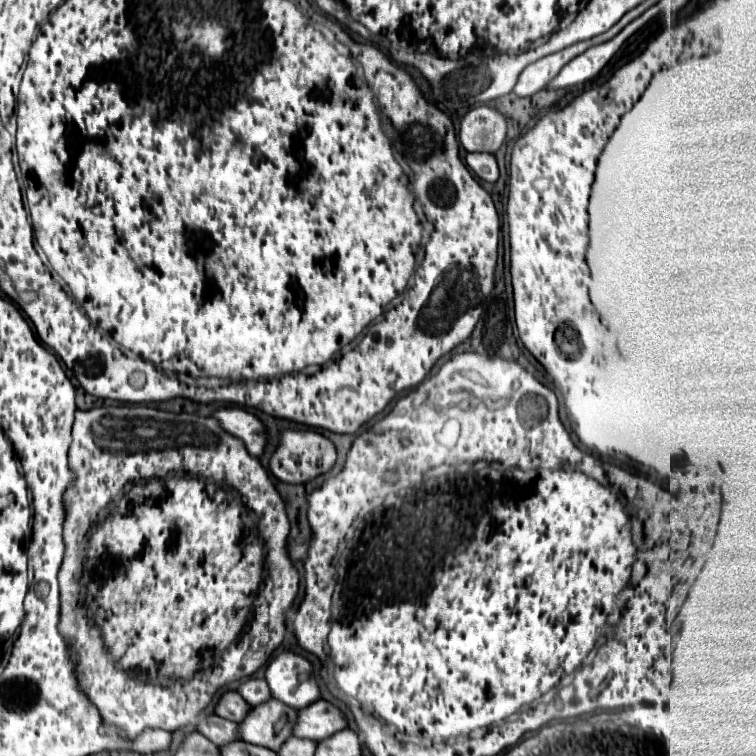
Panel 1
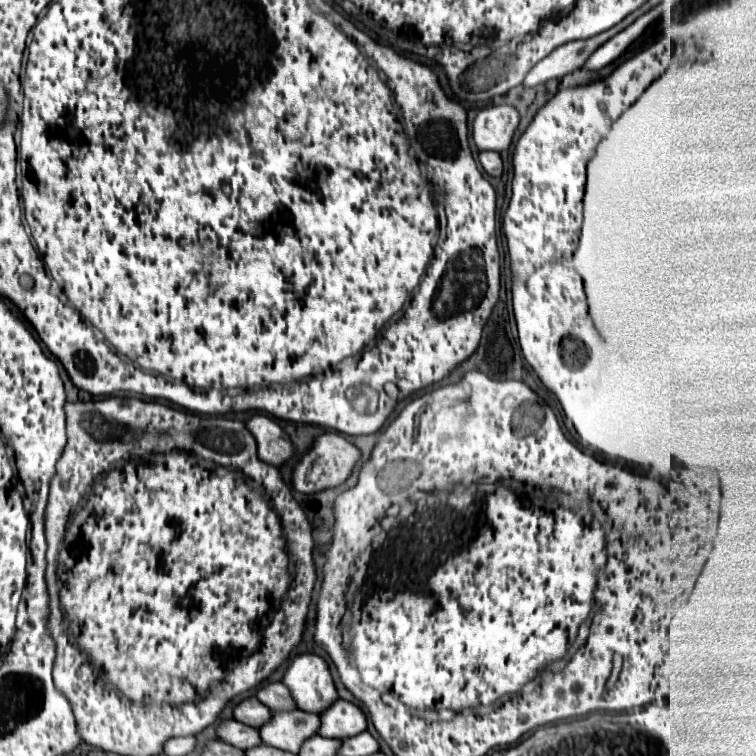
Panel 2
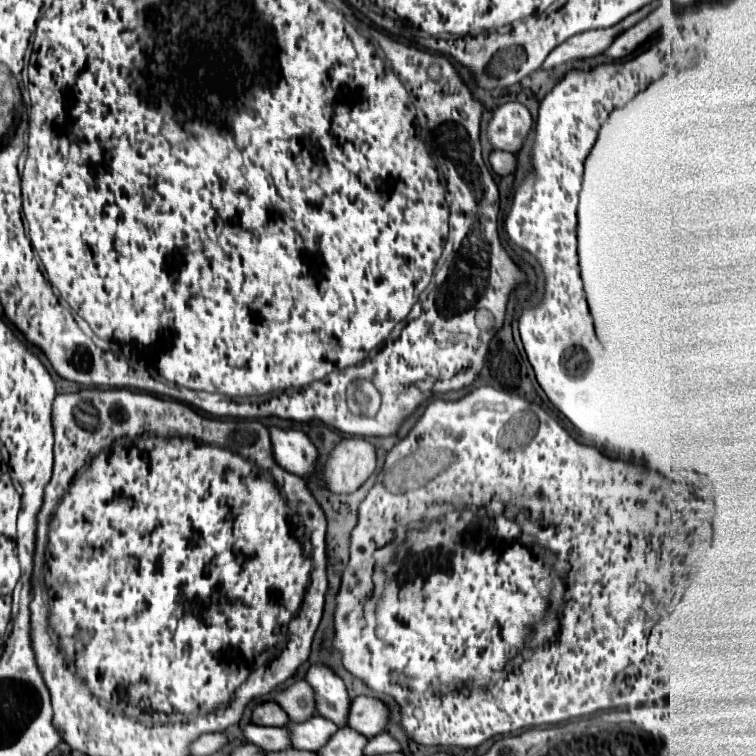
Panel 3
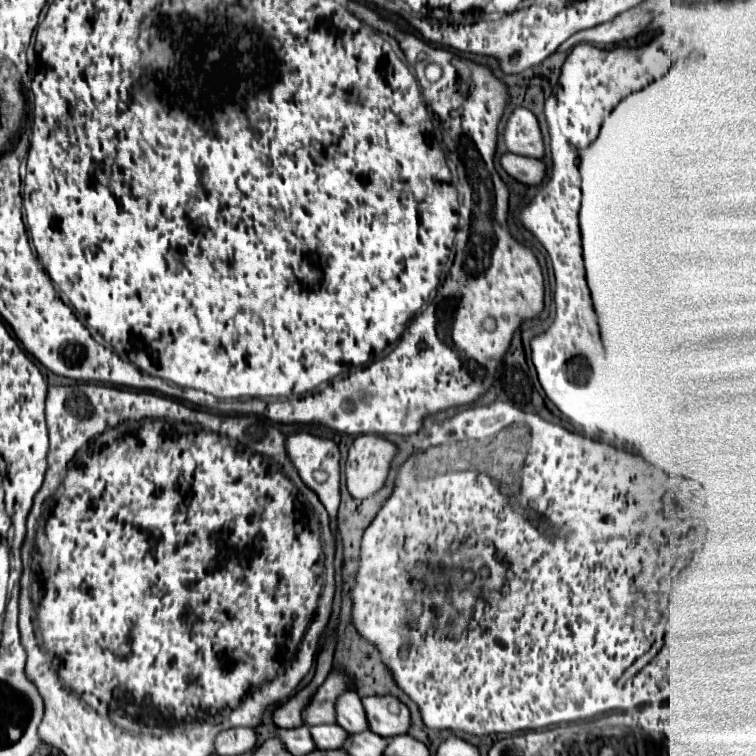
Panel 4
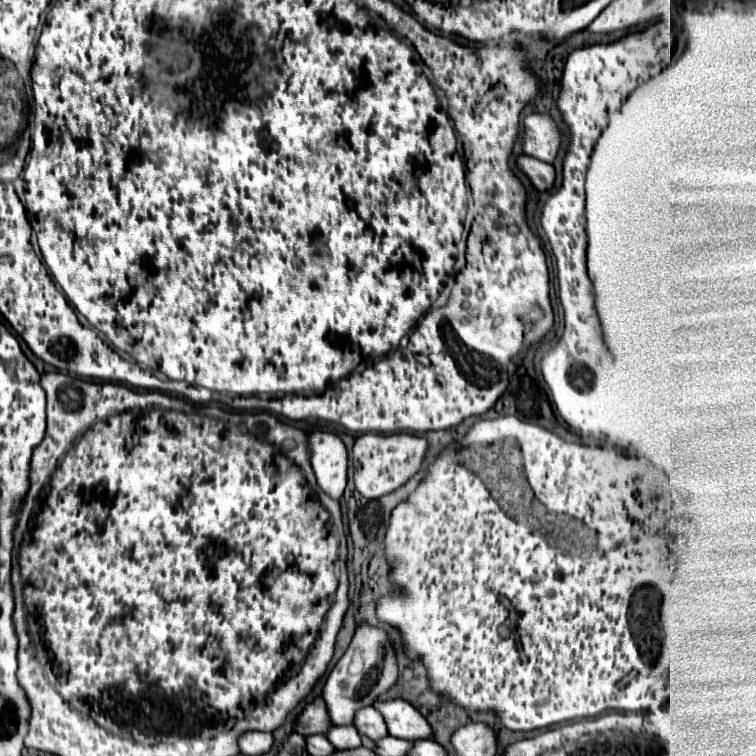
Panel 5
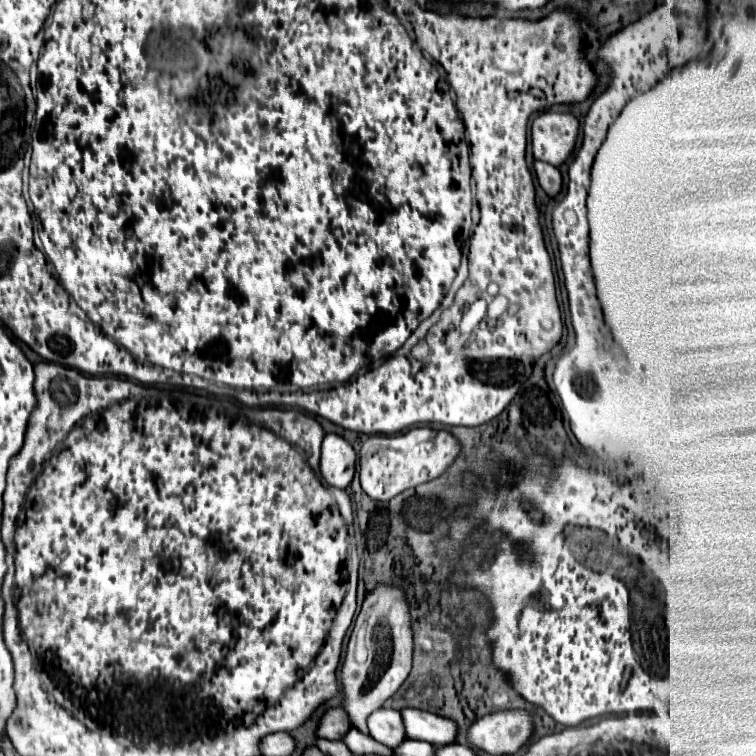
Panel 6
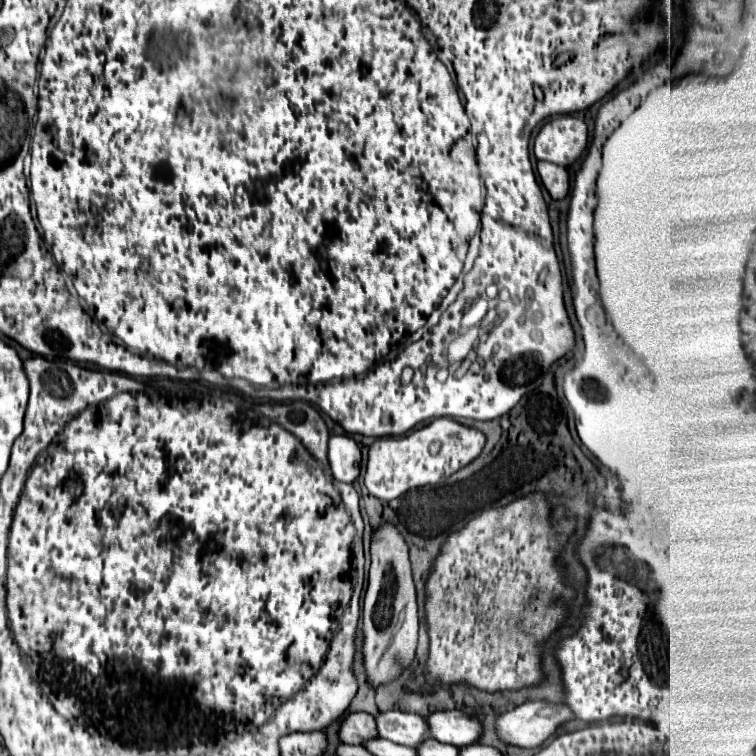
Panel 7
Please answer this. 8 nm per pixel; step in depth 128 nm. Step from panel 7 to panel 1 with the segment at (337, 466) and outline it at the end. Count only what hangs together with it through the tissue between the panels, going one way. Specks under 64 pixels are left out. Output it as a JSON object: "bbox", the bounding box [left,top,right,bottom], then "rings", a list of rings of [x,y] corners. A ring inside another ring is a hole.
{"bbox":[212,408,264,456],"rings":[[[218,408],[212,414],[214,420],[232,436],[240,438],[252,456],[260,456],[264,450],[262,422],[242,408]]]}

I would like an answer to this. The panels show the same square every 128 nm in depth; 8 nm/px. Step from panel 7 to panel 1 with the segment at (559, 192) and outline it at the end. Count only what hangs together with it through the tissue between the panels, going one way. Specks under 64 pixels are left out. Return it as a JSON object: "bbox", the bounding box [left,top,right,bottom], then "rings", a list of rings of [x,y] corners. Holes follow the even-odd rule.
{"bbox":[466,154,498,182],"rings":[[[466,154],[468,168],[484,182],[496,182],[498,180],[498,164],[492,154]]]}

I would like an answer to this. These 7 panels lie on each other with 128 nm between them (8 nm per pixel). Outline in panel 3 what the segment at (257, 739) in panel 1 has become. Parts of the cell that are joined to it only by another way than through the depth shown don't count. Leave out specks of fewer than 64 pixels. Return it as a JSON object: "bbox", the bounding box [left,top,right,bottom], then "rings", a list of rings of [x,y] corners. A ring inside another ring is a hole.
{"bbox":[284,716,338,750],"rings":[[[312,716],[304,722],[288,722],[284,728],[288,728],[288,738],[292,742],[292,748],[296,750],[318,750],[322,748],[328,738],[338,730],[338,726],[322,716]]]}

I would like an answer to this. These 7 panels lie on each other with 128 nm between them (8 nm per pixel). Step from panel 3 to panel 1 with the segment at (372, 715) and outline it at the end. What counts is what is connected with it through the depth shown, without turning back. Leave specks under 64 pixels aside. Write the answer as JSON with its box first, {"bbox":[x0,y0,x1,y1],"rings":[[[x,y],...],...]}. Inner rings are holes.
{"bbox":[292,700,346,742],"rings":[[[316,700],[310,706],[298,710],[298,718],[292,726],[292,736],[318,742],[344,728],[346,720],[342,712],[324,700]]]}

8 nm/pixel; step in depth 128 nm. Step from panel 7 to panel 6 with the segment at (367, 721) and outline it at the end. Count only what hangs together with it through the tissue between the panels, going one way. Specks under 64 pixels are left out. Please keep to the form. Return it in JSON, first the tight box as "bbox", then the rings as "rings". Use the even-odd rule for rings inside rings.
{"bbox":[316,708,350,740],"rings":[[[330,708],[320,718],[316,736],[328,738],[328,740],[340,740],[348,732],[348,728],[350,728],[350,722],[346,718],[346,712],[342,708]]]}

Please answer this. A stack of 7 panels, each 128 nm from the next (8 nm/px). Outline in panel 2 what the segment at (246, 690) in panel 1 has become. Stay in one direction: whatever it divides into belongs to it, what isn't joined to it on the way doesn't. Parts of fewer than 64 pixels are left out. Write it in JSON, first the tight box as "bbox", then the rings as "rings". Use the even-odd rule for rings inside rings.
{"bbox":[256,682,296,710],"rings":[[[272,682],[272,684],[258,688],[256,698],[264,706],[268,706],[270,710],[292,710],[292,708],[296,708],[296,704],[292,702],[292,698],[288,694],[288,688],[282,682]]]}

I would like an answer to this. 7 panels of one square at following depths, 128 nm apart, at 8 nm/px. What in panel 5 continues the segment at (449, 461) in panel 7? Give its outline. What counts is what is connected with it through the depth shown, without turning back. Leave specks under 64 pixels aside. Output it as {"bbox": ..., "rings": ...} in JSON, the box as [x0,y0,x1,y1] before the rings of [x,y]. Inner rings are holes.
{"bbox":[352,434,426,498],"rings":[[[364,434],[358,436],[352,448],[352,464],[354,464],[354,484],[356,490],[364,498],[380,498],[398,486],[402,486],[412,474],[420,470],[424,452],[426,452],[426,440],[410,434]]]}

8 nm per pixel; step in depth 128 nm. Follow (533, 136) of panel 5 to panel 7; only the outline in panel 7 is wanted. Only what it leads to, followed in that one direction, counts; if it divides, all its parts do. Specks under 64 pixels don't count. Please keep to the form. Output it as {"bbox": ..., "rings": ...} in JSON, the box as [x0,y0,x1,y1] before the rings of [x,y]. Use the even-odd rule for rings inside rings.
{"bbox":[534,116,588,166],"rings":[[[558,116],[548,120],[536,140],[534,154],[538,160],[546,160],[558,166],[570,166],[578,160],[588,144],[586,124],[576,116]]]}

